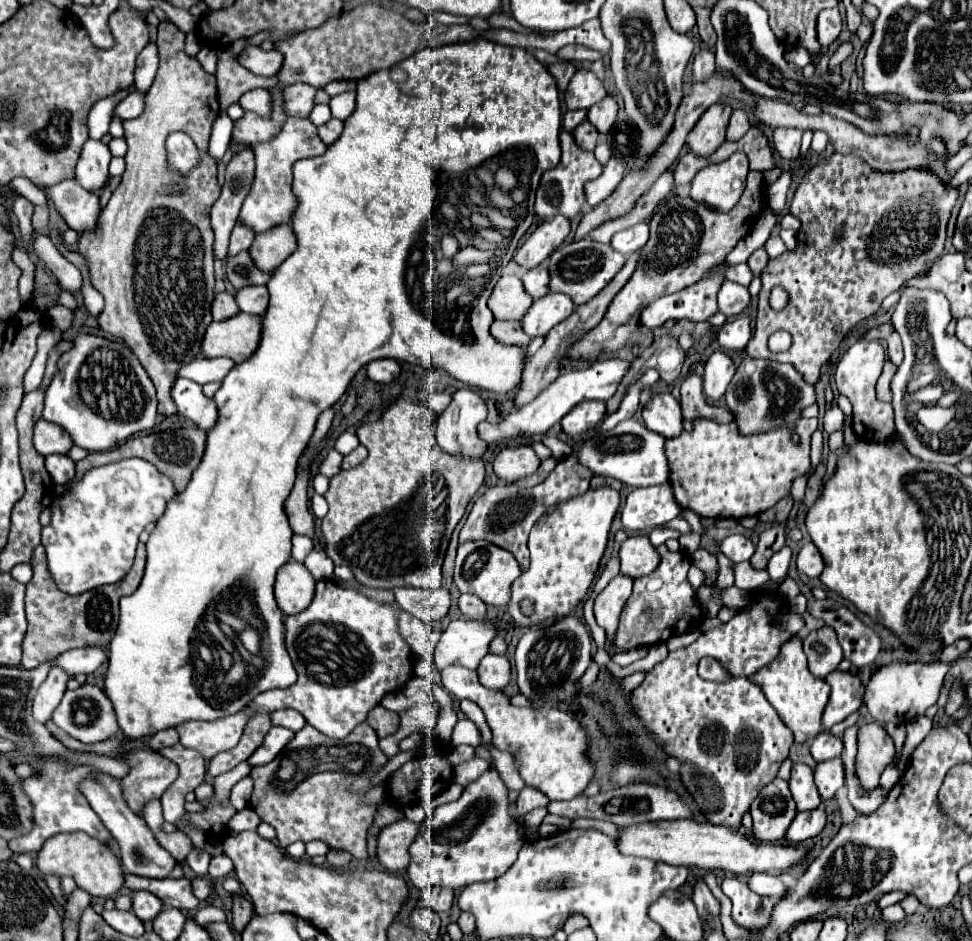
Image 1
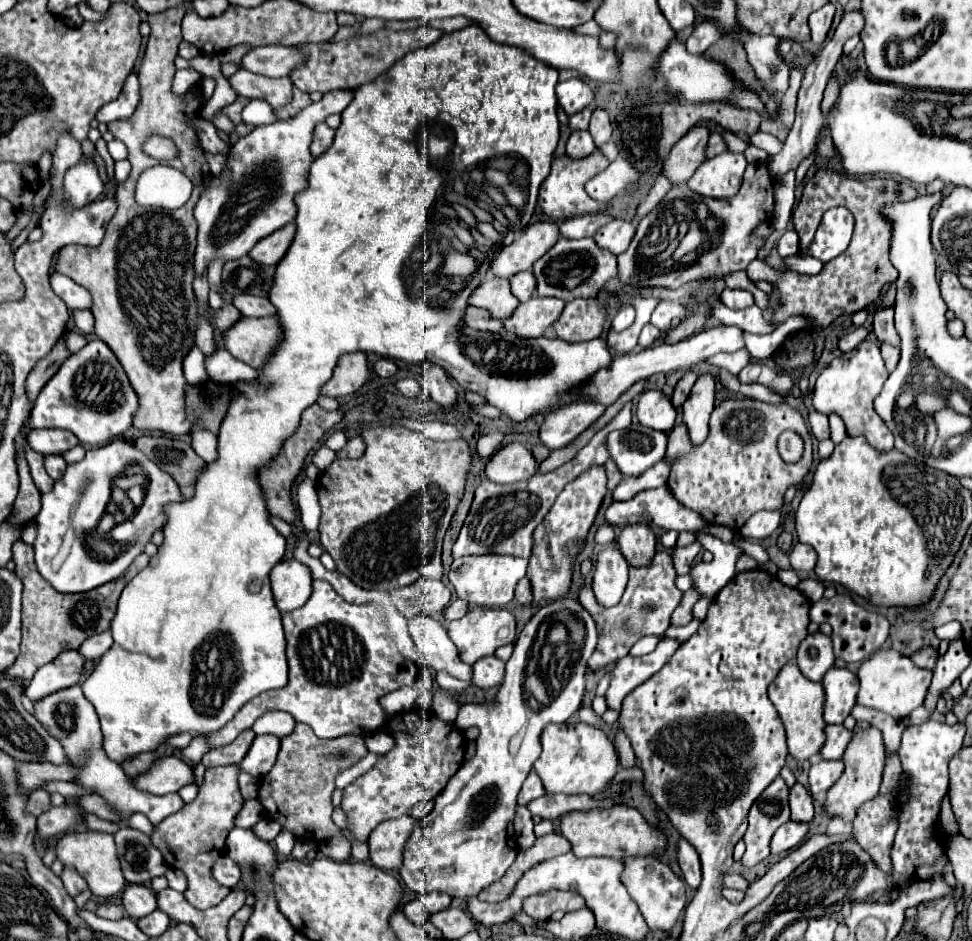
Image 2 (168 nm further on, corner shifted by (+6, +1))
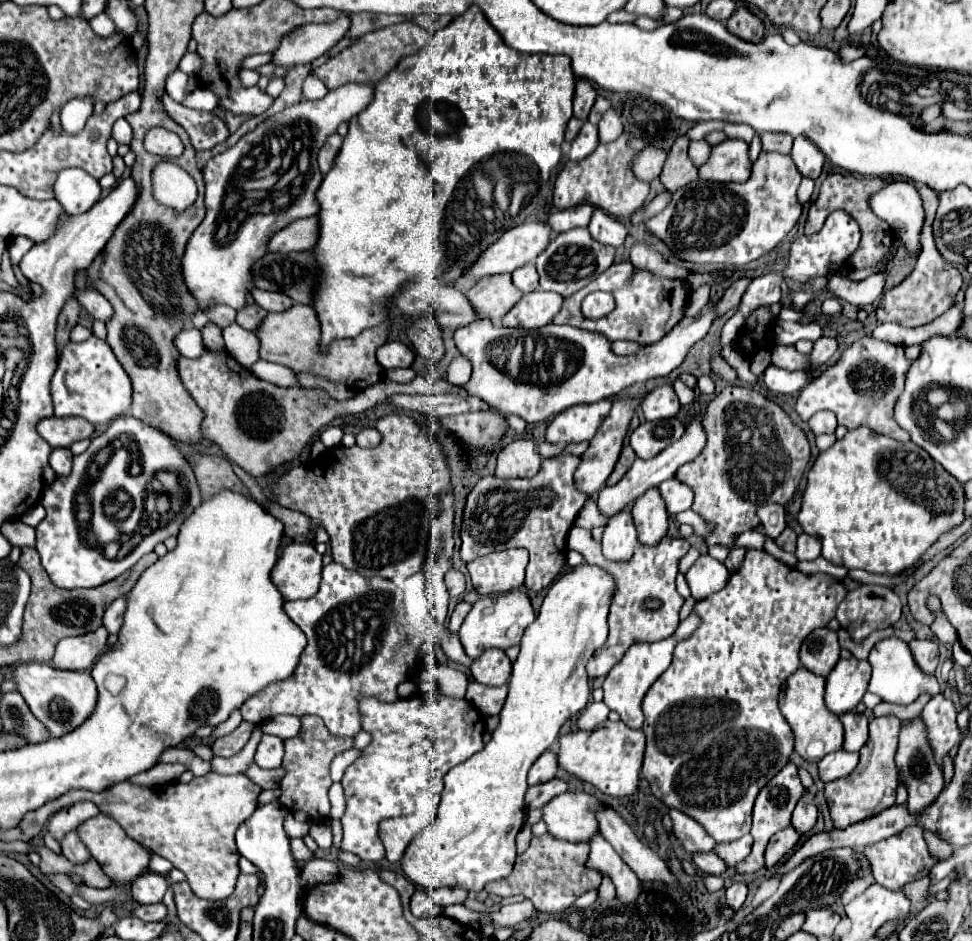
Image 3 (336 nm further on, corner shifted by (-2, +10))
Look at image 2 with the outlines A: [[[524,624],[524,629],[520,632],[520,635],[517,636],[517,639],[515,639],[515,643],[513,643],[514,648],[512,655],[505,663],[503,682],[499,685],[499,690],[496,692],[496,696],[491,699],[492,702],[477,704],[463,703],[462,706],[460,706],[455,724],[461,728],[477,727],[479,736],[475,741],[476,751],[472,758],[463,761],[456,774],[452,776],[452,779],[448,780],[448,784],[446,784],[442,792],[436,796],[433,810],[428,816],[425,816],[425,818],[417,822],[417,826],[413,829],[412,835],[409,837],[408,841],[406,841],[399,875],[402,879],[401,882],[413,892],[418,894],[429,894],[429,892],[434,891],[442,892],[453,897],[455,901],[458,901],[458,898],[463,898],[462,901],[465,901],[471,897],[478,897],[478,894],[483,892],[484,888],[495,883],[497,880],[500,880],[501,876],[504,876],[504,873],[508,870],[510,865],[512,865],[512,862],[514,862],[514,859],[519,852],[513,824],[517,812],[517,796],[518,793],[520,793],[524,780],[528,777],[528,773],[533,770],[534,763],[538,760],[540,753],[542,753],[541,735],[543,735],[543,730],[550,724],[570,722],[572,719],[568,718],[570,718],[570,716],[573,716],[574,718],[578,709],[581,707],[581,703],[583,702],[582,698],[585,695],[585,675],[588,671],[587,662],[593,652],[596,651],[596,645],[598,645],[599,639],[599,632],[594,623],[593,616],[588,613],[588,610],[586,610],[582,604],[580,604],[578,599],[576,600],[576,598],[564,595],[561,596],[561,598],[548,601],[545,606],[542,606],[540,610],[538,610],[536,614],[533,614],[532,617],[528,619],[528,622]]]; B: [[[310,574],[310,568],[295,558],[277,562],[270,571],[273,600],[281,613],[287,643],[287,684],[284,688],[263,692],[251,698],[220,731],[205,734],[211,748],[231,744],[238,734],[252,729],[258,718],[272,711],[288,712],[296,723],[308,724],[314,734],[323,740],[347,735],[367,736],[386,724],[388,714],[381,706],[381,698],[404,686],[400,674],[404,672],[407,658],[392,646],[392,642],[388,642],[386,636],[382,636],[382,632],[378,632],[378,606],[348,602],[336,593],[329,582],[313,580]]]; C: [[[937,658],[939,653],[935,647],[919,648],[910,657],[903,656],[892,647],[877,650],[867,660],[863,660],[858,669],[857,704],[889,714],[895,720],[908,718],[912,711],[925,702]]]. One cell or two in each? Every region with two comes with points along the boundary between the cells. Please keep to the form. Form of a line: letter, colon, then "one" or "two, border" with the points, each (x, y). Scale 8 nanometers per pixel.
A: one
B: two, border (313, 580), (310, 594), (306, 601), (300, 607), (281, 614)
C: two, border (910, 657), (909, 659), (913, 663), (932, 671)

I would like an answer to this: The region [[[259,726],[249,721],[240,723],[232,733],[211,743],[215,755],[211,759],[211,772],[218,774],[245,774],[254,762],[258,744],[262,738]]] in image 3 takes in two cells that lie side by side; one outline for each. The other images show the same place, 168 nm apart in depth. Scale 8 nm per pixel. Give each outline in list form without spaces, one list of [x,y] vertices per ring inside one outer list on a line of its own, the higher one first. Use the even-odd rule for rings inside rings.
[[[242,720],[240,726],[232,731],[232,733],[216,739],[210,745],[215,757],[230,758],[237,755],[245,747],[246,743],[248,743],[255,727],[257,726],[249,721]]]
[[[257,726],[254,728],[254,732],[248,740],[248,743],[246,743],[245,747],[237,755],[230,758],[214,756],[211,759],[211,772],[218,774],[245,774],[245,771],[250,768],[250,765],[255,763],[254,756],[262,734],[262,730]]]

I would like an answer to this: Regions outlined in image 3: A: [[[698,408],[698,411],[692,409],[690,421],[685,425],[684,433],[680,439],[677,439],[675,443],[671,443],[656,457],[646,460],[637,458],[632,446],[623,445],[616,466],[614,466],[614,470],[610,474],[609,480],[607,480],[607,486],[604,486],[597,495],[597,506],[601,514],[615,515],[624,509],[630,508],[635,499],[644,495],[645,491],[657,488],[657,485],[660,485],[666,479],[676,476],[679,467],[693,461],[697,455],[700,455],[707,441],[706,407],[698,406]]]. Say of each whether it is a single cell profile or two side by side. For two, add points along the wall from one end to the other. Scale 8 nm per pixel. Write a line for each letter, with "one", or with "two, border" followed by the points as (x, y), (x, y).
A: two, border (636, 457), (623, 475), (613, 484), (607, 486)

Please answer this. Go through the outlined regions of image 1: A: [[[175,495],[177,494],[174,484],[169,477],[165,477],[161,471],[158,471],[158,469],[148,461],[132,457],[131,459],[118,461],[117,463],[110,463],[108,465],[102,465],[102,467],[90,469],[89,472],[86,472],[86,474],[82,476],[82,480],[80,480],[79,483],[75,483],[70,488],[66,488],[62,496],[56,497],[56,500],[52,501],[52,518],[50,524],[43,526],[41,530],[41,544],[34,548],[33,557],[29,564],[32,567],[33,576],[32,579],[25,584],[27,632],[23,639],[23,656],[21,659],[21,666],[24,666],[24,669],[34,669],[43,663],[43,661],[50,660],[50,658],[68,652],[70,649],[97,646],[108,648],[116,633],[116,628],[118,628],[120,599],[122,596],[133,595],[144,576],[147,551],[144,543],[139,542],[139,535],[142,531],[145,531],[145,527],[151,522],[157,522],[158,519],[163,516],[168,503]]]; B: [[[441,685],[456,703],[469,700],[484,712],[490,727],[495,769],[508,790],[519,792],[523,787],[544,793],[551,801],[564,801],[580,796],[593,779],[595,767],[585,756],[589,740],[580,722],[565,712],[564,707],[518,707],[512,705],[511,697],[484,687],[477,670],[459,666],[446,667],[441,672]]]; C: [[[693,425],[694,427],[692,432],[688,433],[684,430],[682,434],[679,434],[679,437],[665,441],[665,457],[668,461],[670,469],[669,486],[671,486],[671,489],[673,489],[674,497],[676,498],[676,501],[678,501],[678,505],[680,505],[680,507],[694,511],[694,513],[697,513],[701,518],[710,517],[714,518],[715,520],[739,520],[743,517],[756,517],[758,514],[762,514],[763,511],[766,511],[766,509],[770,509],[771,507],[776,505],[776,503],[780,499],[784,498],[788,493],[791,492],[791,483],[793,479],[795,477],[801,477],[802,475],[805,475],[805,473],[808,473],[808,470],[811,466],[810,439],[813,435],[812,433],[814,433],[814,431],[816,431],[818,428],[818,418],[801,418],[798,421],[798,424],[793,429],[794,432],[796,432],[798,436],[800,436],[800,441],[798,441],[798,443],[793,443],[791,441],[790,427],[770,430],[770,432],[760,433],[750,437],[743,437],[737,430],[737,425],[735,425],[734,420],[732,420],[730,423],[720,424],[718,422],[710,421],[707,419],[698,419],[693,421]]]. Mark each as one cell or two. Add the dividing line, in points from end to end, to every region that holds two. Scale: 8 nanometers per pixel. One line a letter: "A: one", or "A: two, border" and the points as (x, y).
A: two, border (138, 541), (131, 567), (119, 581), (75, 594), (65, 592), (54, 584), (41, 543)
B: two, border (492, 746), (499, 750), (507, 751), (510, 754), (516, 765), (516, 770), (525, 785)
C: one

